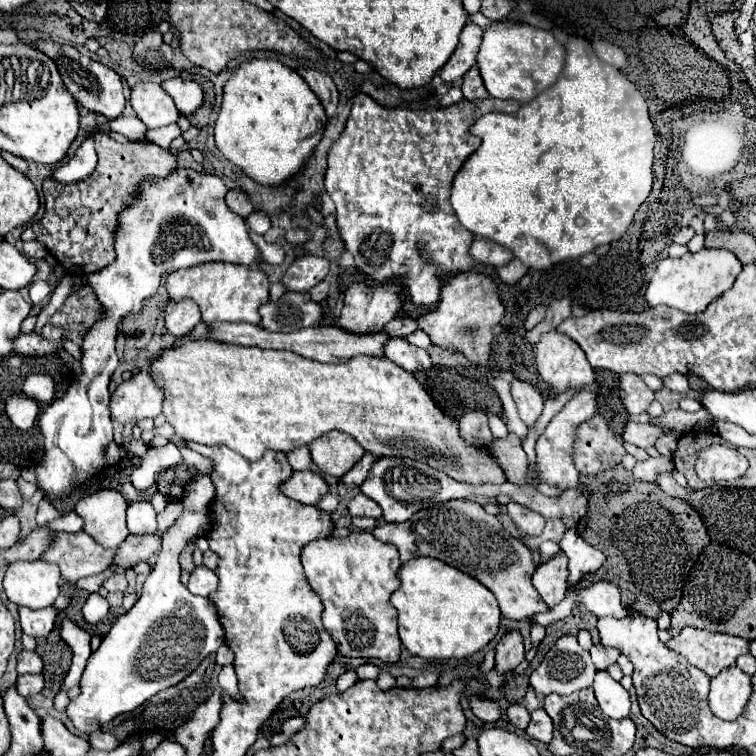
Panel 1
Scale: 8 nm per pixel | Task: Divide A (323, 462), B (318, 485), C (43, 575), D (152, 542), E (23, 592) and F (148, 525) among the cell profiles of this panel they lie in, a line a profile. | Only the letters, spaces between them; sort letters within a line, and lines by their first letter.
A
B
C E
D
F

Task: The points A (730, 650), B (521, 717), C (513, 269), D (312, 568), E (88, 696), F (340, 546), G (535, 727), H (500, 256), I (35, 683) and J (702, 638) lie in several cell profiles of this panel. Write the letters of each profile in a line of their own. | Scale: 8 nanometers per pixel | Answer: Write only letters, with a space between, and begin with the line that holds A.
A J
B
C
D F
E
G
H
I

